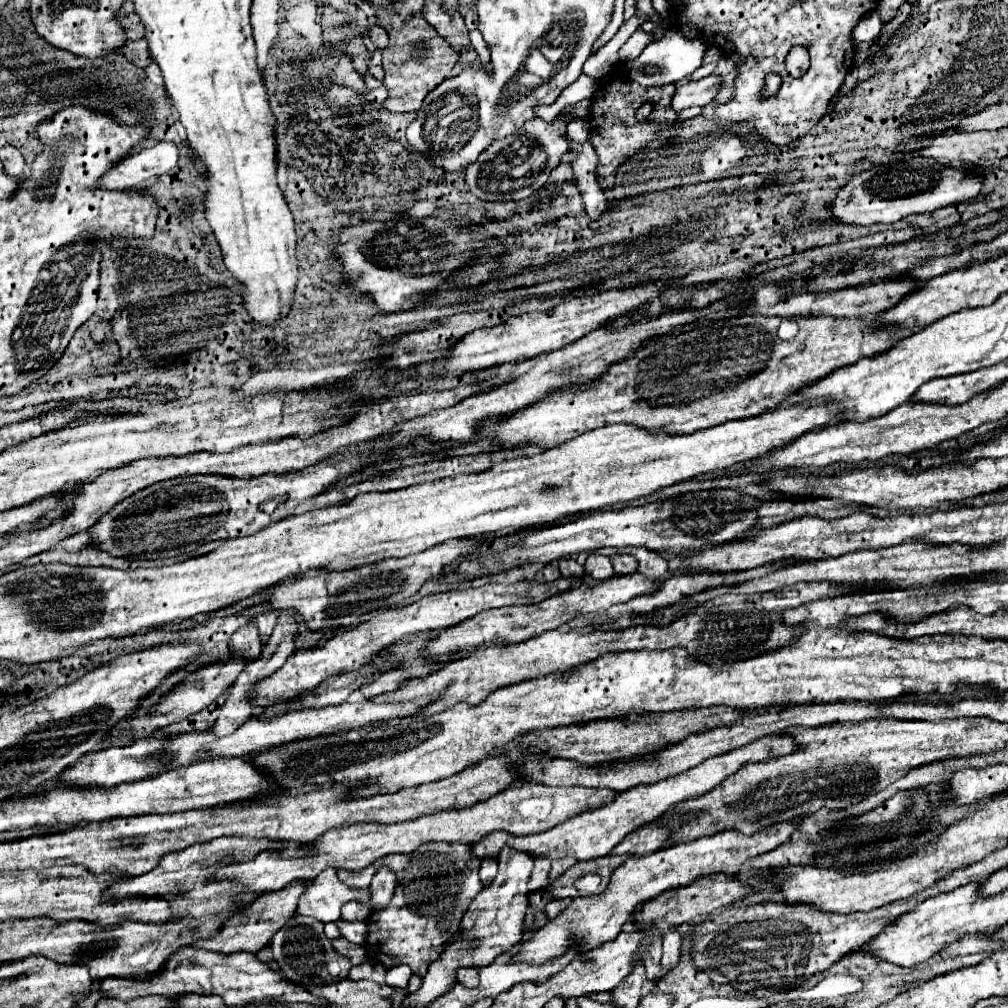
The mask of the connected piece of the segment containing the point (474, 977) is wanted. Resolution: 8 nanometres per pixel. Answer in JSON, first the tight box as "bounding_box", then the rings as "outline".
{"bounding_box":[457,968,479,988],"outline":[[[459,968],[457,980],[461,984],[465,984],[467,988],[475,988],[479,984],[479,972],[477,972],[477,968]]]}

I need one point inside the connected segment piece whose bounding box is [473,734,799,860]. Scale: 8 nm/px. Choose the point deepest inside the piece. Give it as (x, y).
(594, 834)

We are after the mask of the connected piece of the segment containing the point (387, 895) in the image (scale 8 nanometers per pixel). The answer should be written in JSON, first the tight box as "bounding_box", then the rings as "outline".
{"bounding_box":[367,868,397,912],"outline":[[[383,868],[379,870],[375,876],[373,876],[373,882],[369,886],[369,900],[367,900],[367,906],[371,908],[371,912],[377,912],[381,910],[385,904],[389,904],[389,900],[393,898],[393,890],[395,890],[395,884],[397,884],[397,876]]]}

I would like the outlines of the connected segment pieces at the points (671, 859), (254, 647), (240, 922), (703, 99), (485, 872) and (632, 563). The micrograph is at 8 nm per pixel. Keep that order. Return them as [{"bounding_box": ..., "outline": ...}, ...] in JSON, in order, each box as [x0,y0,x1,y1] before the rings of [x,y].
[{"bounding_box":[513,816,803,964],"outline":[[[803,816],[771,824],[763,828],[763,832],[743,836],[741,832],[717,832],[715,836],[705,836],[695,842],[677,842],[669,848],[661,848],[655,852],[649,852],[647,856],[629,856],[615,872],[611,874],[611,880],[599,896],[585,896],[585,898],[575,898],[567,910],[563,910],[555,920],[549,920],[531,940],[523,944],[523,948],[517,952],[513,958],[515,962],[527,962],[527,964],[543,964],[549,958],[561,956],[569,946],[571,946],[571,936],[577,938],[581,946],[589,944],[583,950],[599,948],[601,944],[613,940],[619,932],[621,926],[629,920],[631,912],[635,910],[637,904],[643,904],[645,900],[651,900],[659,896],[661,892],[677,886],[687,886],[699,876],[709,876],[715,872],[725,872],[725,874],[735,874],[735,866],[741,866],[747,858],[753,858],[761,852],[769,852],[789,840],[789,836],[799,830],[803,824]]]},{"bounding_box":[231,622,263,660],"outline":[[[250,622],[243,628],[239,628],[239,632],[233,634],[231,648],[237,650],[237,652],[243,652],[243,656],[247,656],[247,660],[257,660],[262,653],[263,646],[257,629],[256,624]]]},{"bounding_box":[193,887,299,952],"outline":[[[286,887],[278,892],[260,896],[242,914],[238,915],[239,919],[235,919],[232,925],[223,929],[222,934],[220,932],[213,938],[195,940],[193,946],[195,948],[205,948],[205,950],[211,950],[211,952],[235,952],[235,950],[259,952],[263,946],[267,946],[271,942],[273,934],[279,928],[282,928],[296,912],[299,900],[291,900],[287,896],[285,889]]]},{"bounding_box":[671,76,719,110],"outline":[[[707,76],[699,82],[689,82],[689,84],[677,84],[675,96],[671,96],[671,110],[683,110],[691,106],[705,106],[709,104],[719,88],[719,78],[717,76]]]},{"bounding_box":[479,860,497,886],"outline":[[[483,860],[483,862],[481,862],[479,876],[481,876],[481,882],[483,882],[483,886],[487,886],[487,884],[491,884],[491,882],[493,882],[493,878],[495,878],[495,872],[497,872],[495,864],[497,864],[497,860]]]},{"bounding_box":[611,554,637,574],"outline":[[[615,554],[611,558],[615,574],[633,574],[637,572],[637,560],[631,554]]]}]

